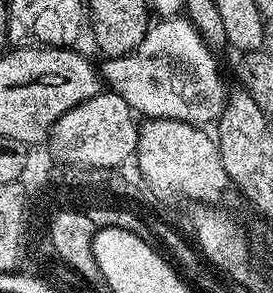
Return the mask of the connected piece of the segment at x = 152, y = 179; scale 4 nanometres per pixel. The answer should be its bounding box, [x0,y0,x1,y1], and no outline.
[134,119,230,203]

